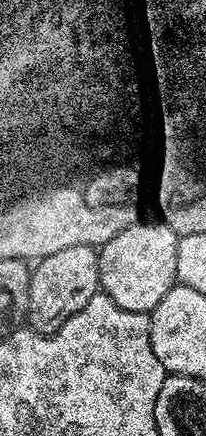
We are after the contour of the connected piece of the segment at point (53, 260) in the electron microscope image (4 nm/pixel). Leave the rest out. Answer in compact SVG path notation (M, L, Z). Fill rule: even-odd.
M91 246L62 248L62 252L54 252L39 259L31 271L27 321L32 321L29 322L31 329L39 330L42 334L50 334L63 322L70 320L70 316L82 309L99 290L99 253Z

